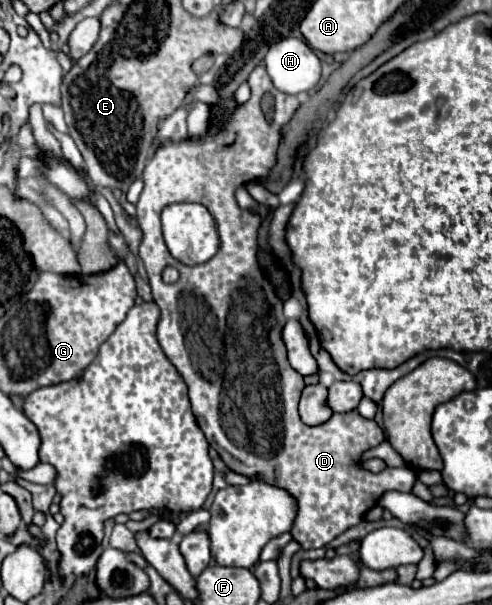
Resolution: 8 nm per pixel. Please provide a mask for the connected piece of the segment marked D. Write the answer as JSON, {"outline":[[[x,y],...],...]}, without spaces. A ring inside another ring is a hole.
{"outline":[[[251,87],[251,99],[243,105],[237,105],[229,119],[219,119],[219,107],[211,107],[211,117],[207,133],[199,137],[187,137],[181,141],[163,141],[153,157],[149,159],[143,171],[143,191],[137,201],[137,223],[143,229],[143,241],[139,247],[139,257],[145,263],[149,283],[153,289],[153,299],[161,309],[161,321],[157,327],[159,343],[177,367],[189,387],[189,399],[197,425],[205,435],[213,435],[217,451],[223,455],[227,467],[249,479],[261,479],[269,485],[285,489],[297,501],[297,515],[291,525],[293,541],[301,545],[303,551],[325,547],[343,531],[355,527],[363,521],[365,513],[377,505],[379,497],[385,491],[411,491],[415,483],[415,473],[409,467],[371,473],[361,467],[361,455],[367,449],[377,447],[385,437],[381,427],[373,419],[365,419],[357,409],[351,413],[333,413],[323,425],[303,425],[299,417],[299,397],[305,387],[303,375],[299,375],[287,359],[287,349],[281,337],[281,331],[287,323],[283,315],[283,301],[277,297],[273,283],[263,275],[257,259],[257,233],[261,227],[261,217],[257,213],[245,211],[235,201],[235,189],[251,181],[265,179],[275,165],[277,147],[281,135],[267,123],[261,111],[261,97],[265,93],[275,93],[273,87]],[[179,201],[203,203],[213,217],[217,217],[221,247],[213,259],[201,265],[187,267],[175,257],[171,257],[163,231],[161,231],[161,211]],[[167,265],[179,269],[181,277],[177,283],[167,285],[161,279],[161,273]]]}

